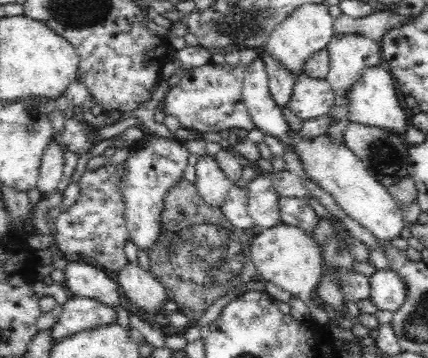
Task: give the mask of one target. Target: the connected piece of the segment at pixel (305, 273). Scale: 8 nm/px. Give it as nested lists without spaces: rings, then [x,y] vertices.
[[[277,225],[273,228],[263,228],[251,243],[251,262],[255,265],[258,278],[262,283],[270,281],[284,291],[298,297],[310,307],[310,320],[319,324],[327,324],[332,316],[326,312],[316,299],[314,291],[323,272],[324,258],[320,246],[312,240],[311,236],[303,229],[293,225]]]

